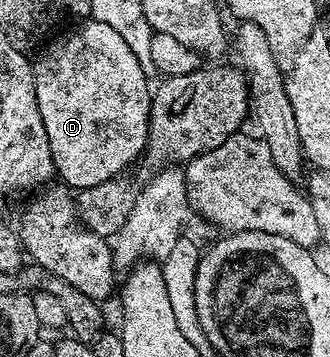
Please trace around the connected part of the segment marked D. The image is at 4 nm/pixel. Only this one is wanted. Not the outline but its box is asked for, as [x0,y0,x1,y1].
[34,19,152,191]

